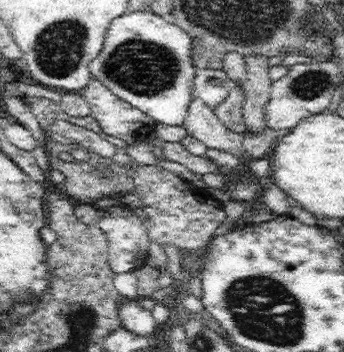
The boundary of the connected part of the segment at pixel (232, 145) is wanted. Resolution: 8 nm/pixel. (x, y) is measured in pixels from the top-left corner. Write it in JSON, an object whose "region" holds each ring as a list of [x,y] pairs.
{"region":[[[194,97],[191,101],[182,127],[208,148],[226,151],[243,162],[248,161],[243,145],[244,136],[227,129],[215,115],[214,109],[209,108],[201,98]]]}

